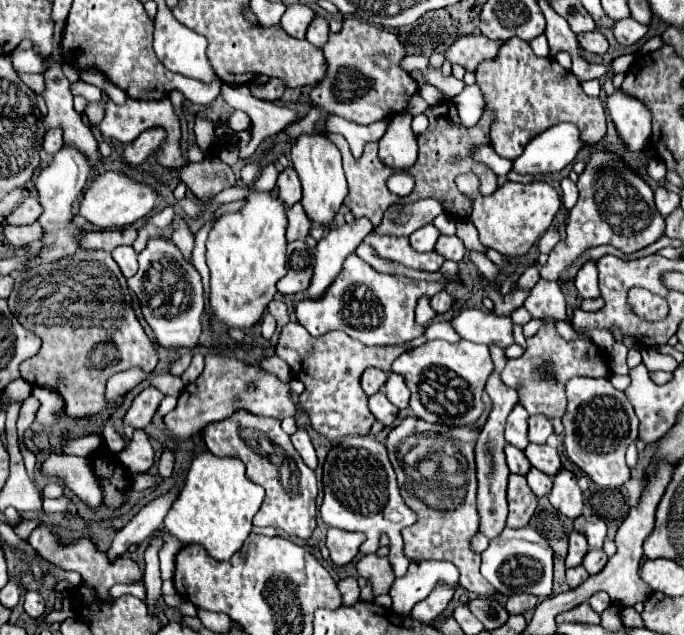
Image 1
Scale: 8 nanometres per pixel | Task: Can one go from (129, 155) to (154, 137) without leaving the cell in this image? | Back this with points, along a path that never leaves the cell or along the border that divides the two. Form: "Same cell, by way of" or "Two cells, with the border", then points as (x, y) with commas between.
Same cell, by way of (143, 150)

